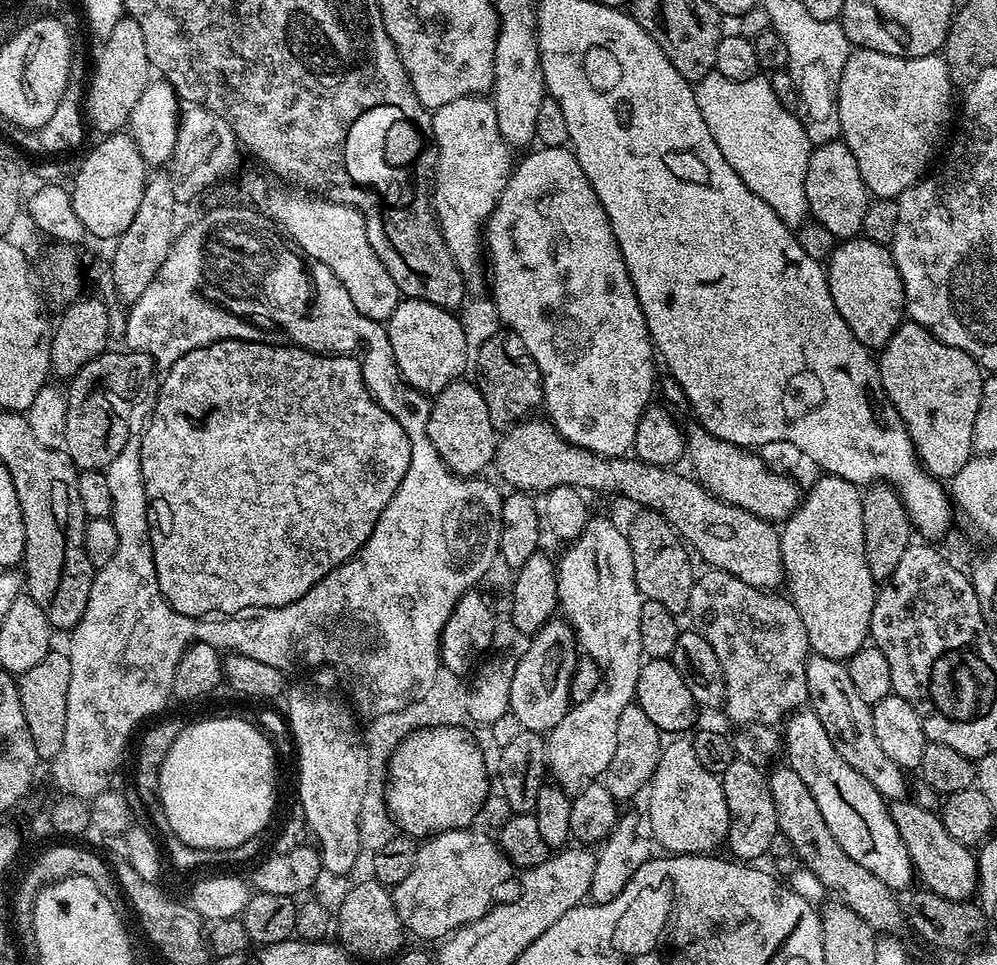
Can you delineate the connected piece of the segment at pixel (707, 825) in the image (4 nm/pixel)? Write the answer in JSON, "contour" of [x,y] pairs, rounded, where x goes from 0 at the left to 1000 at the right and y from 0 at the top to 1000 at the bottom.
{"contour":[[[674,765],[665,772],[662,789],[649,818],[648,854],[657,874],[670,885],[710,885],[730,868],[732,844],[723,805],[708,798],[696,782],[693,766]]]}

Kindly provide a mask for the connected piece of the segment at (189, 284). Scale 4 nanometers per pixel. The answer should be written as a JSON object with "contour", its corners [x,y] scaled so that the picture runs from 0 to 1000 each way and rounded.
{"contour":[[[213,218],[206,219],[203,226],[195,229],[190,236],[180,237],[175,251],[176,260],[166,263],[166,272],[162,272],[154,292],[150,292],[150,296],[146,296],[146,302],[142,304],[142,309],[135,311],[127,320],[128,333],[124,336],[124,352],[128,355],[127,360],[133,365],[149,369],[157,382],[166,383],[175,379],[175,375],[179,375],[183,367],[191,367],[191,363],[199,363],[224,352],[245,352],[245,336],[238,335],[229,326],[225,327],[217,318],[205,315],[205,312],[197,307],[196,298],[200,290],[199,258],[206,254],[201,247],[210,239],[208,230],[213,228],[216,221]]]}

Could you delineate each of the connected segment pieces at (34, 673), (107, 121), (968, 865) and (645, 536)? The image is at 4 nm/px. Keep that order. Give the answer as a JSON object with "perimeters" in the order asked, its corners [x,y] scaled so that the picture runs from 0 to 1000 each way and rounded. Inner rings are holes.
{"perimeters":[[[[63,675],[48,677],[38,690],[19,697],[18,712],[22,740],[34,769],[34,777],[41,789],[55,789],[62,777],[62,764],[66,762],[66,719],[70,716],[70,686]]],[[[126,15],[114,26],[114,31],[103,38],[101,46],[104,47],[96,58],[96,72],[91,72],[86,87],[86,124],[100,139],[111,139],[121,136],[131,125],[134,110],[138,110],[138,102],[142,102],[150,86],[150,67],[142,31],[138,23]]],[[[914,827],[894,830],[895,847],[897,856],[901,856],[901,864],[906,868],[909,881],[915,890],[915,898],[921,912],[924,912],[926,919],[937,926],[945,926],[945,931],[957,931],[958,933],[975,933],[980,927],[983,915],[983,898],[979,896],[980,884],[974,878],[957,868],[945,856],[942,845],[933,839],[925,839],[919,830]]],[[[653,528],[639,532],[634,544],[628,547],[632,574],[636,578],[636,603],[647,622],[664,624],[664,628],[676,636],[689,635],[693,609],[700,598],[698,593],[694,594],[695,577],[691,569],[667,535]]]]}

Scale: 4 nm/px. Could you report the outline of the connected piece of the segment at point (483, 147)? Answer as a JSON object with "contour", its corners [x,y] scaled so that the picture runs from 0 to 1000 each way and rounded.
{"contour":[[[484,98],[455,102],[455,106],[447,106],[447,110],[433,116],[433,143],[437,150],[437,169],[435,185],[431,191],[433,218],[437,221],[437,229],[441,232],[441,241],[455,267],[462,285],[465,286],[470,299],[481,294],[481,269],[483,274],[483,241],[487,235],[489,224],[497,217],[499,205],[508,193],[510,183],[516,173],[515,159],[512,151],[504,143],[499,135],[497,112],[492,103]]]}

